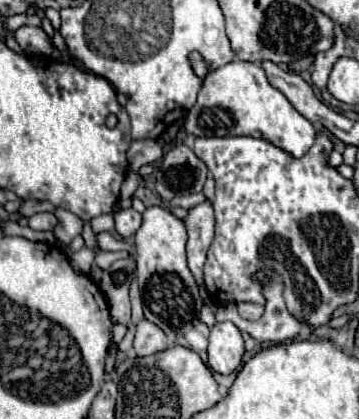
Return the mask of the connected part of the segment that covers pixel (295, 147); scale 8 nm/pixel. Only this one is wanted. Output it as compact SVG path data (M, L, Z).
M231 61L219 69L213 69L201 83L197 103L189 109L185 131L195 137L213 135L251 135L273 143L291 157L303 157L315 143L317 129L303 117L287 97L269 85L265 71L247 61Z

